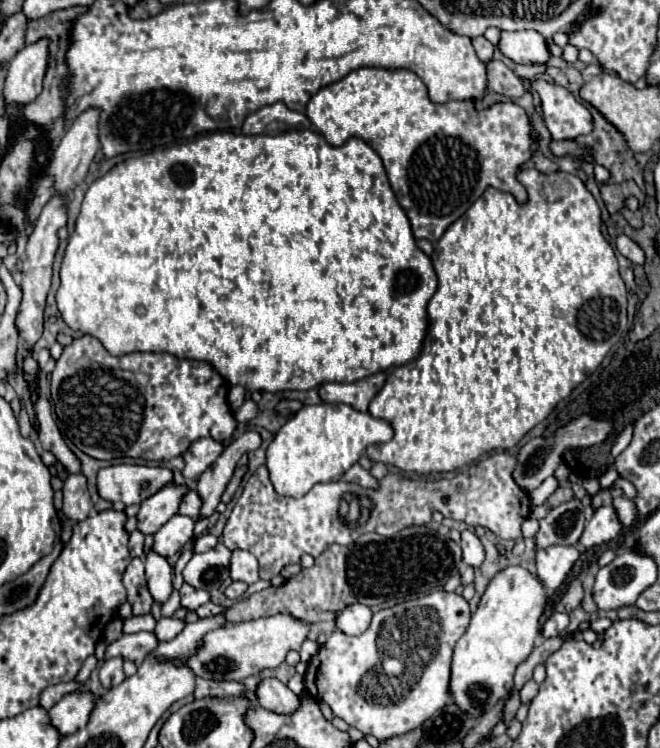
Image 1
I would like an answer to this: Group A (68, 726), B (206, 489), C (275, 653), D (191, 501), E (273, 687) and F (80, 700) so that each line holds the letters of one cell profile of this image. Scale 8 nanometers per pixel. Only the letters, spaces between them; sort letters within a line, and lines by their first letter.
A F
B
C
D
E

